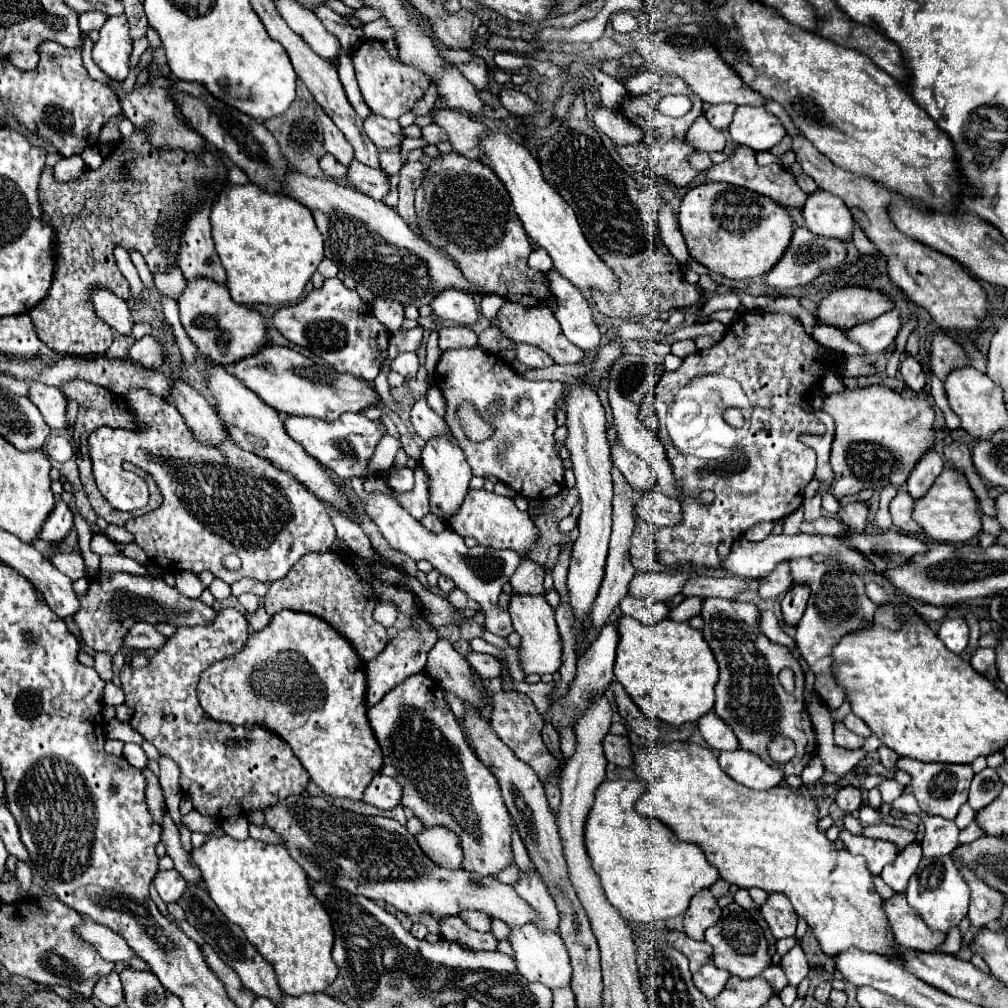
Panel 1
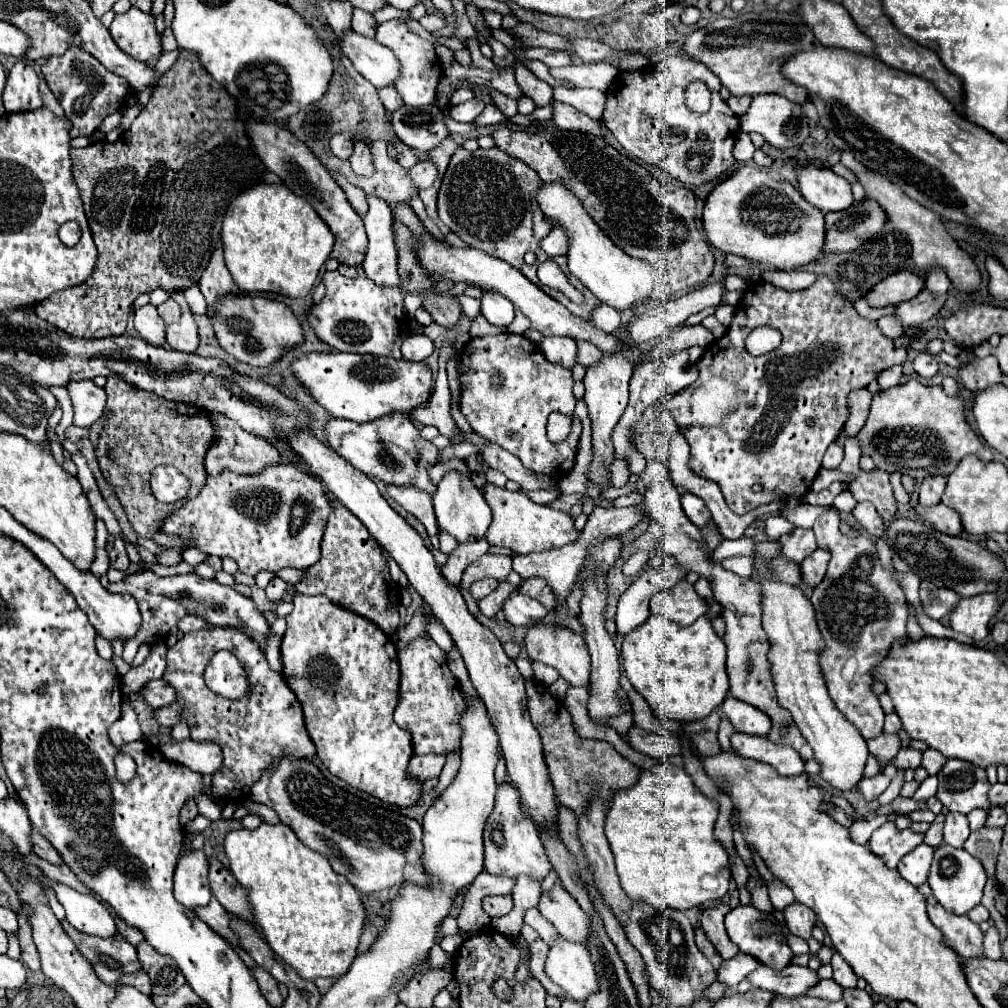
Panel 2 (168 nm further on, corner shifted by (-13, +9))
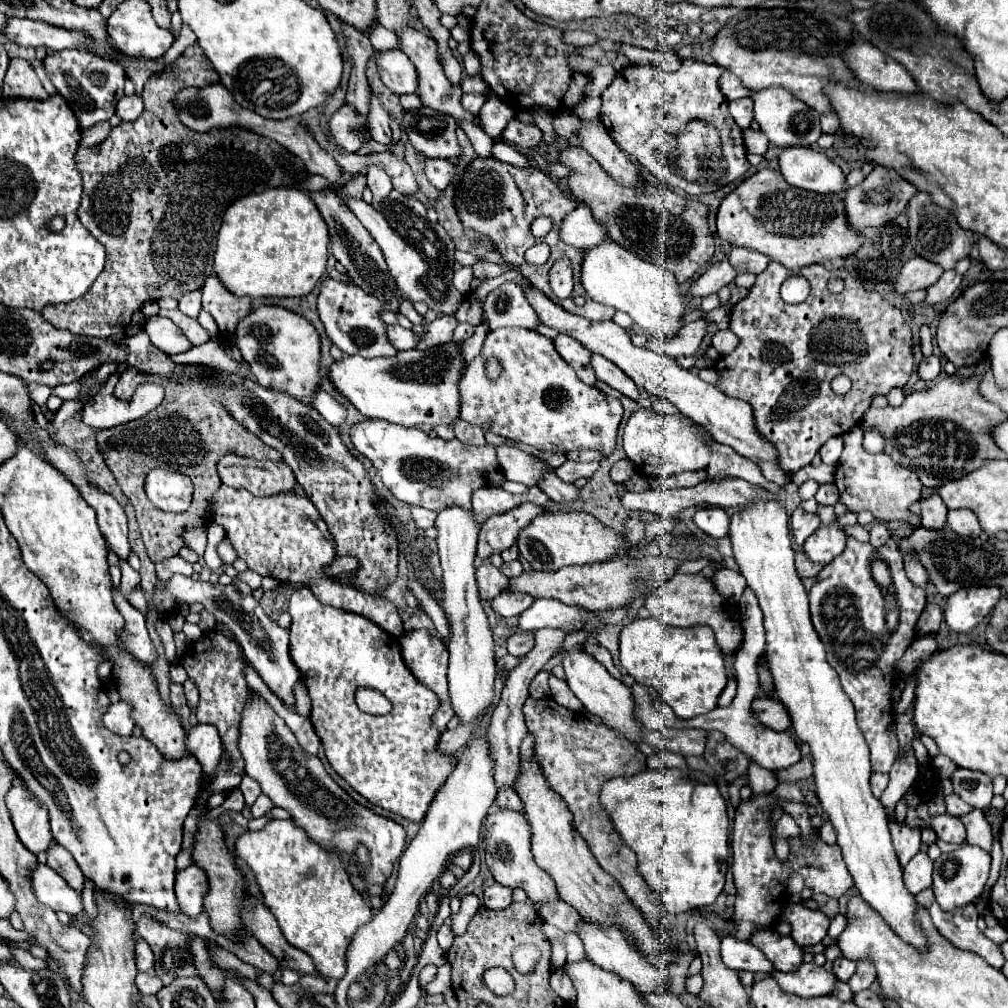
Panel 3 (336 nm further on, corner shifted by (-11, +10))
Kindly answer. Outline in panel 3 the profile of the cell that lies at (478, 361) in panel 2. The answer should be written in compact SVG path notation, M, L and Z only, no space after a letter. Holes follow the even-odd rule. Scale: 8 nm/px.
M496 329L496 331L490 331L490 333L486 335L482 353L466 367L466 371L464 371L462 379L460 379L460 387L458 387L458 389L460 389L460 417L462 417L464 421L472 423L472 425L478 425L478 427L482 427L482 425L490 419L490 421L492 421L492 431L494 431L496 435L500 435L500 437L506 437L506 439L514 439L514 441L532 445L532 447L536 447L536 449L540 449L540 451L562 453L562 455L566 455L566 453L570 453L570 451L574 451L574 449L590 449L590 447L592 447L592 449L600 449L604 455L610 455L612 449L614 449L614 445L616 445L616 431L618 431L618 425L620 425L620 419L622 419L622 405L620 405L620 401L614 399L614 397L604 395L604 393L598 391L596 387L586 387L586 385L578 379L578 375L574 373L574 369L570 369L570 365L566 365L566 361L560 359L560 355L554 351L552 341L550 341L548 337L544 337L544 335L534 333L534 331L528 331L528 329ZM488 357L496 357L496 359L500 359L502 365L504 365L504 371L502 371L502 375L500 375L500 379L498 379L496 383L490 383L490 381L486 379L486 375L484 375L484 365L486 365L486 359L488 359ZM596 427L600 429L598 435L592 433Z

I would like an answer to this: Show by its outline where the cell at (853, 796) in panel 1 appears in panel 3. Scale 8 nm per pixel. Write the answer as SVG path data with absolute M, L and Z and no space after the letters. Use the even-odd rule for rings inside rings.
M874 773L870 777L870 785L872 785L872 793L876 797L880 797L884 793L884 789L888 787L888 775L886 773Z

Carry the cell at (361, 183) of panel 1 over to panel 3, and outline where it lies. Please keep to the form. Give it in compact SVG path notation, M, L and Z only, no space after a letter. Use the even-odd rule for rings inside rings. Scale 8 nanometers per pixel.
M426 159L426 169L424 169L428 181L436 189L446 189L454 177L454 165L448 163L446 159Z

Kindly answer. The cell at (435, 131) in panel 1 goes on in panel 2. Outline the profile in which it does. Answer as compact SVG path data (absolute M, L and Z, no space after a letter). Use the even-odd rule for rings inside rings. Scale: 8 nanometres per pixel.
M472 98L472 100L464 102L464 104L452 106L450 108L450 116L454 120L458 120L458 122L474 122L480 116L480 112L484 110L484 106L486 104L480 98Z

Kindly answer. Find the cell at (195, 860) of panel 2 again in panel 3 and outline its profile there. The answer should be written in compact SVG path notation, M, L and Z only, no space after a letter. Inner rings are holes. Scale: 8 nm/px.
M190 865L176 873L176 899L180 911L188 917L198 917L208 895L208 877L198 865Z

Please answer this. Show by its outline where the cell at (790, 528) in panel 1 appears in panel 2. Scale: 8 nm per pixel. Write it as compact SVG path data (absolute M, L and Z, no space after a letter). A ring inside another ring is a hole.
M918 380L876 394L868 422L854 438L860 442L862 454L872 456L878 468L908 474L916 480L950 476L956 470L956 464L968 454L994 460L994 454L980 442L978 434L966 422L962 396L948 396L942 386L924 386Z

